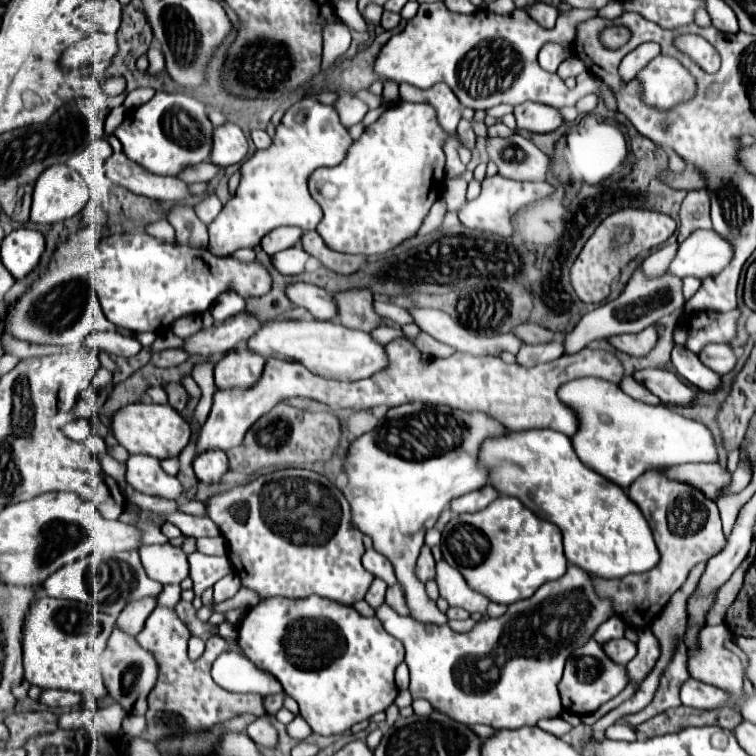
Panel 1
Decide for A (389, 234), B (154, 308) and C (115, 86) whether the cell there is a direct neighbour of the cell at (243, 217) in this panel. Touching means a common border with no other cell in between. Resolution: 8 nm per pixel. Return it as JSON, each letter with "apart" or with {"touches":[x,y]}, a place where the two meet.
{"A":{"touches":[311,193]},"B":{"touches":[217,255]},"C":"apart"}

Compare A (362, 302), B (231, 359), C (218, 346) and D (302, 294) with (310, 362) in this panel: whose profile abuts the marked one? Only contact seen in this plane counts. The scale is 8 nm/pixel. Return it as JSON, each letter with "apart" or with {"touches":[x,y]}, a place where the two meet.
{"A":{"touches":[342,324]},"B":{"touches":[254,352]},"C":{"touches":[254,334]},"D":{"touches":[327,319]}}

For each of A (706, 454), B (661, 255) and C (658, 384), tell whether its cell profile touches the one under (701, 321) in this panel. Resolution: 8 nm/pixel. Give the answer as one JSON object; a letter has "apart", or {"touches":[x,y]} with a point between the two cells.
{"A":"apart","B":"apart","C":"apart"}

